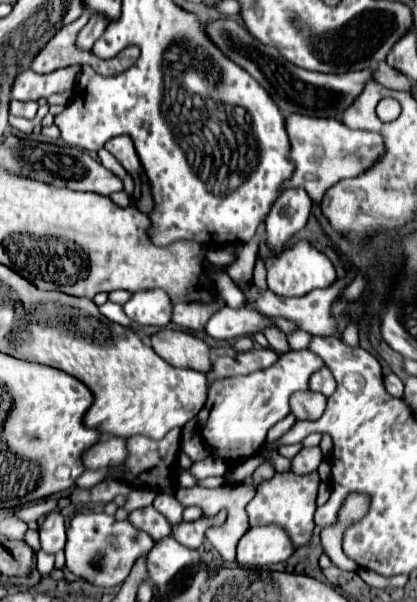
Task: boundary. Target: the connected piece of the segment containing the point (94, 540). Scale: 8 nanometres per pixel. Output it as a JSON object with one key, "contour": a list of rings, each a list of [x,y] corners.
{"contour":[[[104,512],[76,514],[68,528],[66,568],[94,586],[118,586],[128,578],[138,556],[150,552],[152,546],[154,540],[146,532],[136,530],[128,520],[118,522],[114,516],[108,516]]]}

